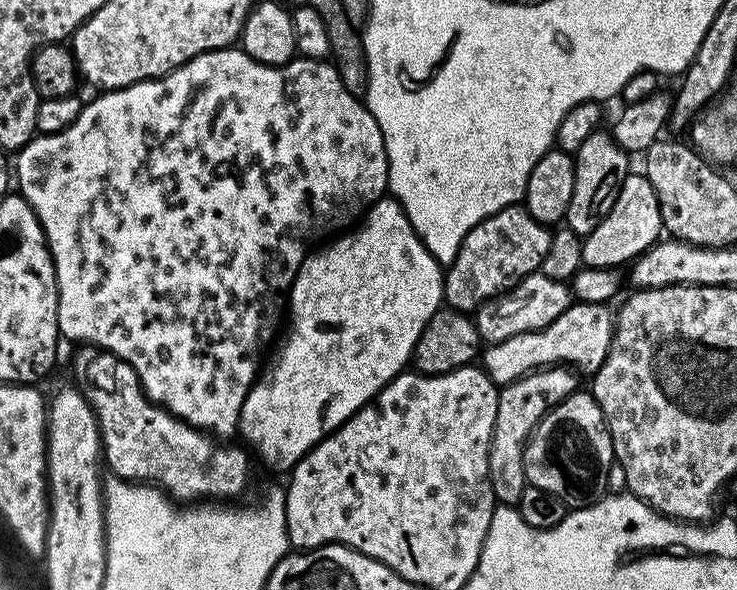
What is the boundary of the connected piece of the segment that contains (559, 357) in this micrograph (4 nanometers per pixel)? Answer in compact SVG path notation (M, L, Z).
M573 302L568 305L566 311L558 314L558 318L554 318L554 322L550 322L548 328L544 328L540 332L514 334L514 338L506 338L497 344L487 345L482 352L482 367L488 373L488 377L498 386L514 382L518 378L527 376L530 372L535 372L537 368L567 366L577 373L599 373L600 367L607 357L607 352L610 350L613 333L614 312L613 309L608 308L610 307L607 303Z

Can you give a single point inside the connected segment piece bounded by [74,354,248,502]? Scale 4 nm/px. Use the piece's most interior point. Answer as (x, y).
(141, 442)

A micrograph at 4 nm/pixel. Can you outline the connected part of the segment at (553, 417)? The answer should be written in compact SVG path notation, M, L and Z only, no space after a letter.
M583 390L573 392L558 406L554 406L554 410L547 412L542 422L532 431L532 436L524 448L524 470L527 479L538 481L538 487L542 490L562 498L569 510L588 508L601 499L609 491L608 471L611 468L614 468L614 453L608 423L599 408L599 399Z

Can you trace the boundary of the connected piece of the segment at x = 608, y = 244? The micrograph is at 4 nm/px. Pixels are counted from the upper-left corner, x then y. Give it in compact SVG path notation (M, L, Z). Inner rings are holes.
M630 174L626 182L622 182L622 190L610 214L606 214L602 222L598 222L598 226L589 236L583 237L583 267L619 269L619 264L627 265L635 261L657 243L661 239L663 227L658 194L654 194L654 186L650 186L643 174Z

